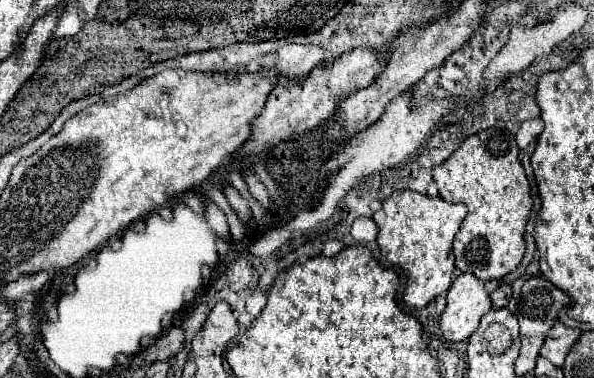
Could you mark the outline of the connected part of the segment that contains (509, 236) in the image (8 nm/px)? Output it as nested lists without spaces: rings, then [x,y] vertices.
[[[492,127],[464,139],[442,165],[432,169],[440,197],[446,201],[462,201],[468,207],[466,221],[454,239],[454,255],[456,267],[474,273],[480,281],[502,279],[524,257],[524,229],[534,203],[530,181],[518,153],[514,135]]]

